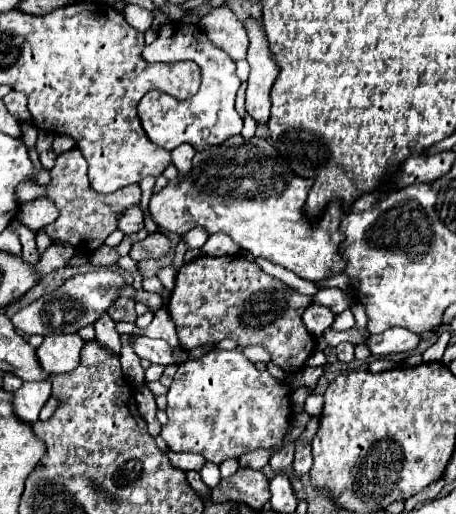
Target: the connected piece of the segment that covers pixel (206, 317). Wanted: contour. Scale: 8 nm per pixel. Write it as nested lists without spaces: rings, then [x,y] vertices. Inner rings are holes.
[[[235,254],[219,258],[199,256],[185,264],[175,278],[175,290],[167,308],[185,350],[209,342],[219,344],[223,338],[233,338],[239,346],[261,344],[271,352],[273,364],[293,374],[305,366],[315,350],[315,340],[301,322],[307,306],[311,306],[311,296],[299,294],[265,274],[255,262]]]

